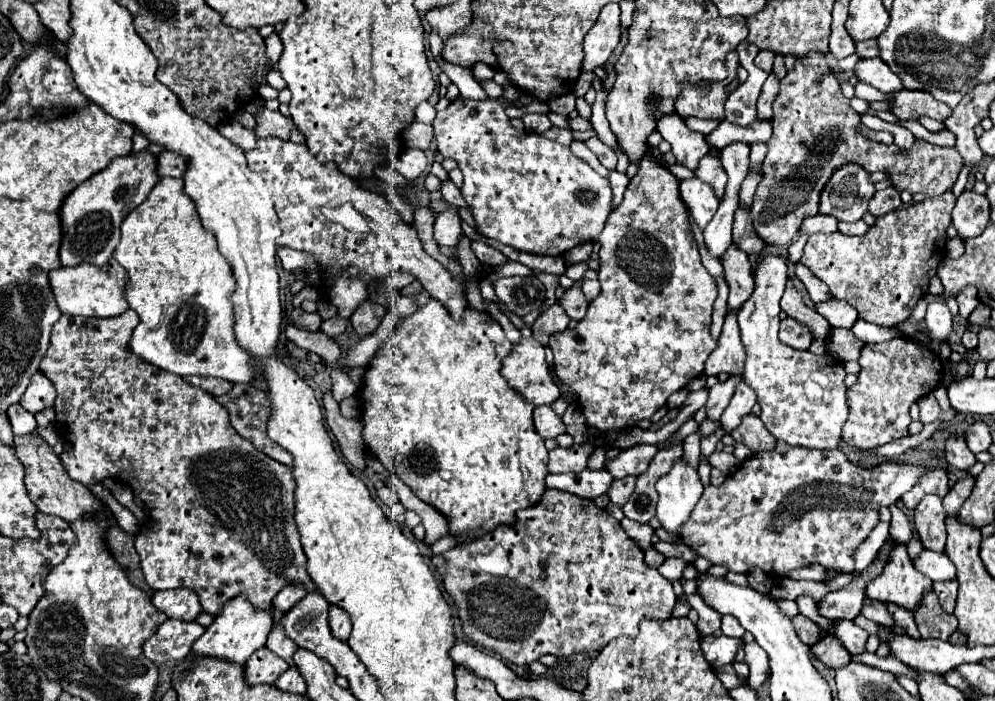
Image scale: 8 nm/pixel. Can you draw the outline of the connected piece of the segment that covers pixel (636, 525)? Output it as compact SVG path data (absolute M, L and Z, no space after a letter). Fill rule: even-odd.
M623 518L623 520L621 520L621 526L623 526L623 530L627 532L627 536L629 536L631 540L635 540L635 544L637 544L641 550L647 550L647 548L651 546L653 528L651 528L649 524L641 524L641 522Z

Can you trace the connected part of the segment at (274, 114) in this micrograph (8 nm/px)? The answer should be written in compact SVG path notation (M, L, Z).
M259 108L259 112L255 114L257 126L255 126L255 134L259 138L263 136L279 136L283 140L289 140L291 132L297 128L293 118L283 116L279 110L269 110L269 108Z

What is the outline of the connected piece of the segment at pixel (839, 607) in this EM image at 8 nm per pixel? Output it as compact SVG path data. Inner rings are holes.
M885 544L881 550L879 550L879 562L875 568L869 568L869 572L863 572L861 578L853 580L847 588L839 590L839 592L831 592L827 594L819 604L819 614L829 618L829 620L835 620L835 618L847 618L847 620L853 620L861 608L863 608L863 584L867 584L867 580L873 580L881 570L883 570L883 564L887 562L887 552L891 552L891 548Z

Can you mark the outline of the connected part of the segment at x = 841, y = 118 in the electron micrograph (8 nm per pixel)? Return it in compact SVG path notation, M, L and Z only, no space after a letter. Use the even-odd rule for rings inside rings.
M813 52L811 56L807 56L807 60L797 60L795 68L787 72L787 76L781 80L781 90L773 104L773 136L767 142L769 152L763 160L763 180L757 186L755 200L751 206L753 230L765 244L773 244L773 246L789 244L797 236L797 230L803 218L817 214L819 192L823 190L823 184L827 184L831 172L847 162L859 162L869 172L889 170L889 176L893 178L895 188L909 190L911 194L921 192L925 196L937 196L955 184L961 172L963 158L953 148L941 148L941 146L933 146L929 142L917 140L911 150L901 154L895 144L885 146L881 142L873 142L857 134L859 120L861 116L849 106L849 100L841 94L839 82L831 72L825 56L819 56Z

